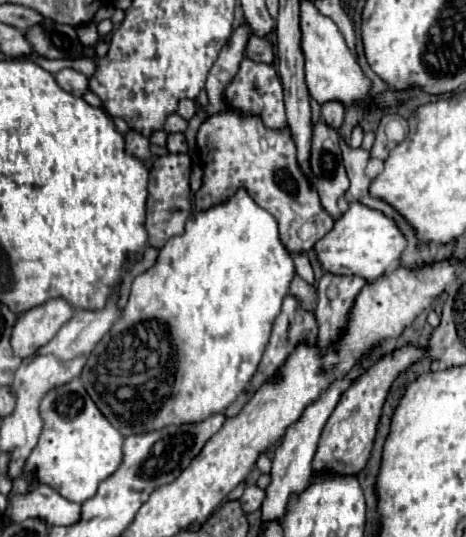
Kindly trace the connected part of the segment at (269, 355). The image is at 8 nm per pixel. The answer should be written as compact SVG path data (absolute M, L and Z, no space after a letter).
M288 294L284 298L282 312L274 322L272 336L262 356L262 362L258 366L258 372L254 374L250 382L250 394L258 386L262 386L262 382L278 374L278 370L282 368L282 362L300 342L312 344L316 338L318 338L318 324L316 324L314 314L302 310L300 302Z

